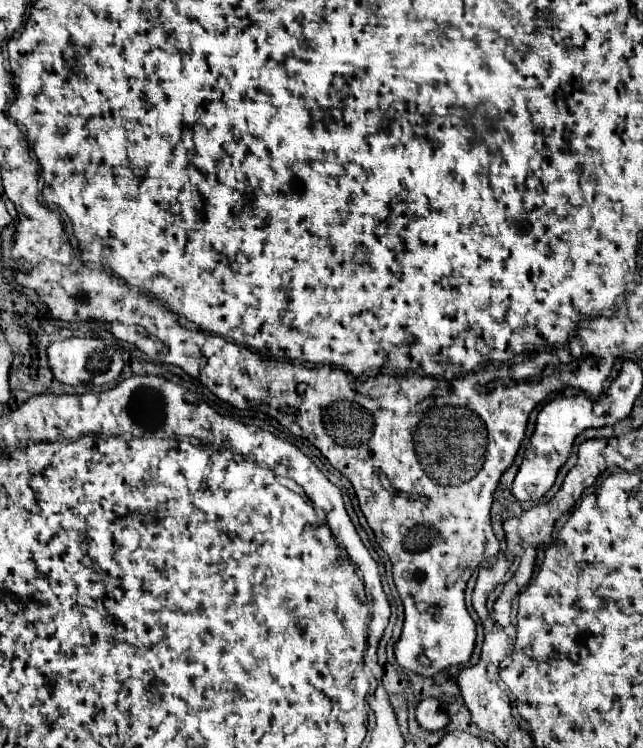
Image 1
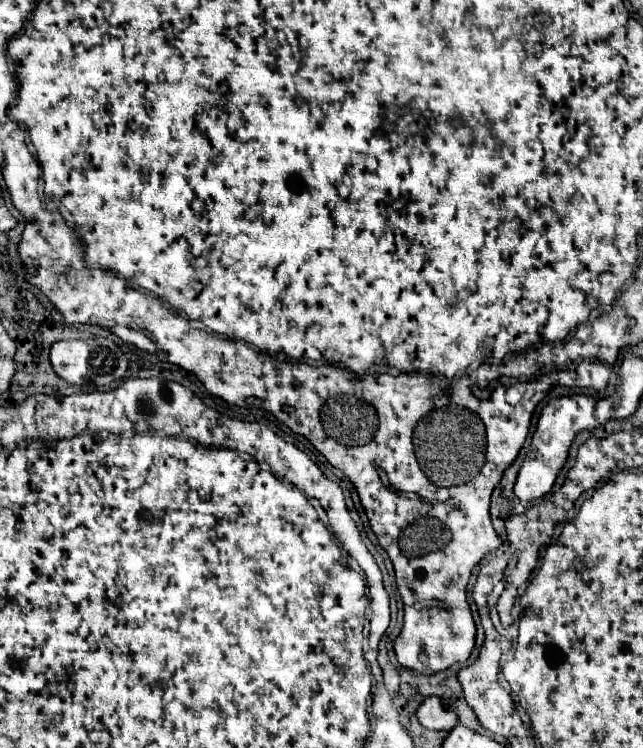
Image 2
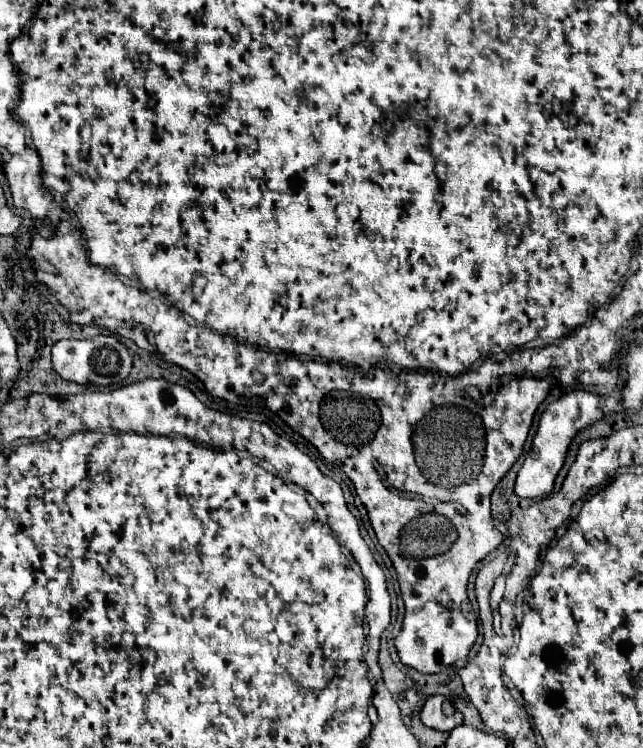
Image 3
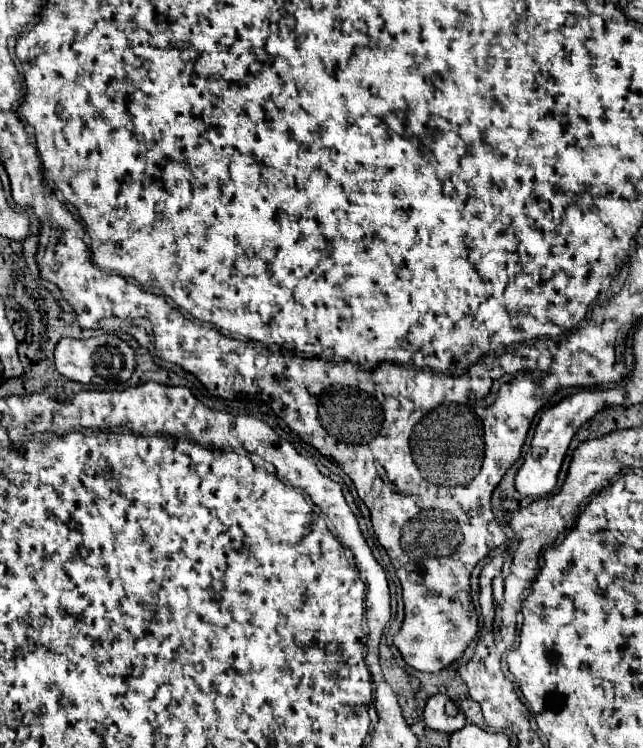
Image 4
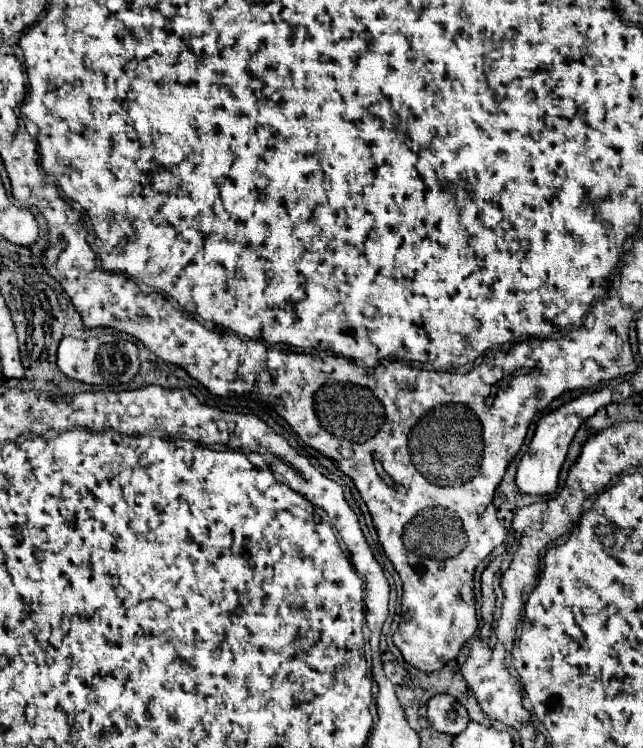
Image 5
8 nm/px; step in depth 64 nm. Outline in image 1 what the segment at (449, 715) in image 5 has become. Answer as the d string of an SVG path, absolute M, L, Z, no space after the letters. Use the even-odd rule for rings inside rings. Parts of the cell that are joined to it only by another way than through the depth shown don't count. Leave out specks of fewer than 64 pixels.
M426 698L418 704L416 720L426 730L442 730L450 724L448 714L440 708L440 702L436 698Z

